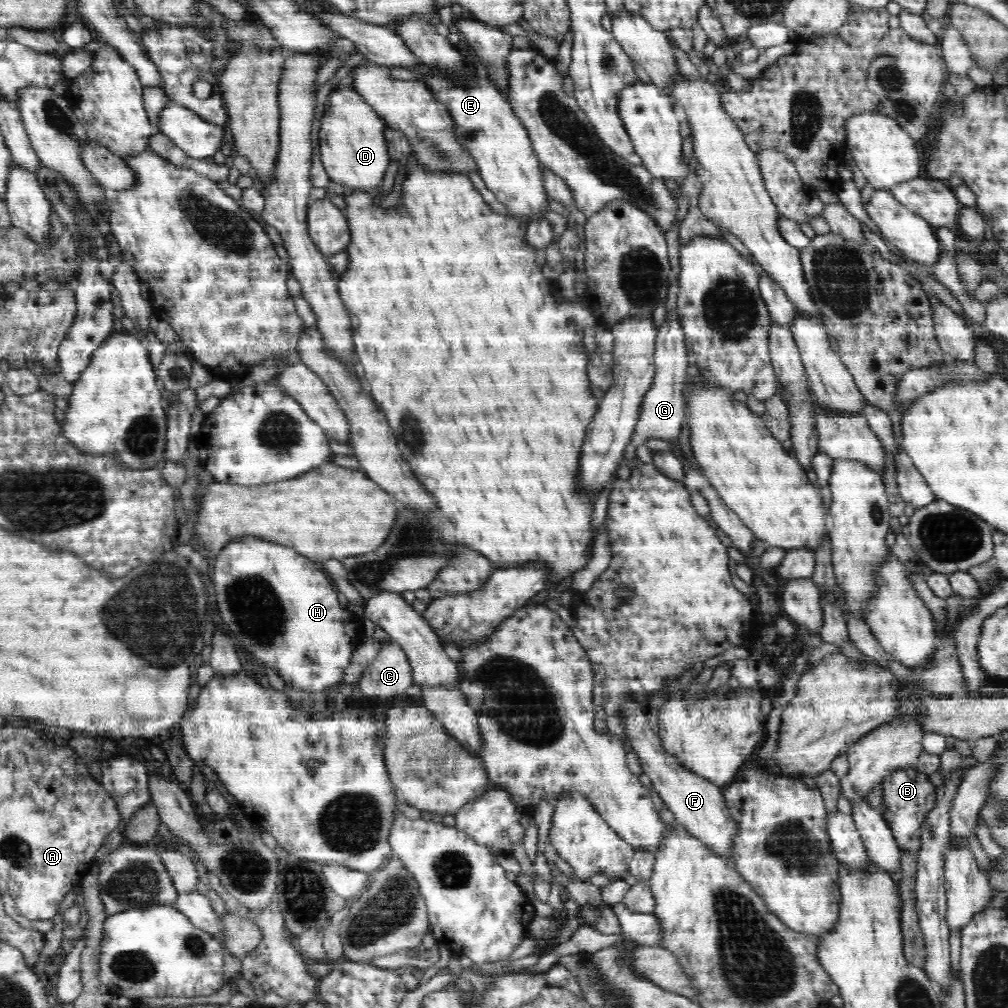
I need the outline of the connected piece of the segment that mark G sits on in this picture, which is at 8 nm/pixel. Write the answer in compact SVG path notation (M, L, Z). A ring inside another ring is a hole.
M676 309L666 313L665 320L657 329L655 340L655 376L652 386L644 394L640 416L634 428L634 434L624 450L624 456L620 463L633 464L637 460L636 447L644 444L648 439L659 438L665 441L678 440L682 426L684 426L686 405L683 399L685 388L686 370L688 370L688 353L685 347L684 331L681 330L679 316Z

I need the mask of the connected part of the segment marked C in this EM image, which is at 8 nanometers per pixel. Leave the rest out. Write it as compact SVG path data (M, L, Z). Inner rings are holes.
M390 642L384 646L376 659L368 668L365 668L362 678L358 682L362 694L370 700L387 700L392 705L392 700L404 696L414 687L411 666L404 650L397 643Z

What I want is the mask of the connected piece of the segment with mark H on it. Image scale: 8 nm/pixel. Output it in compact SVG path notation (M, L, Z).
M244 536L231 540L215 556L211 562L210 576L214 582L218 610L230 634L236 636L238 642L256 659L274 668L286 686L309 694L322 694L342 682L352 652L358 648L356 642L362 636L362 622L358 619L360 614L357 614L356 622L352 622L354 616L340 608L332 582L316 562L300 556L292 548L274 544L274 541Z

